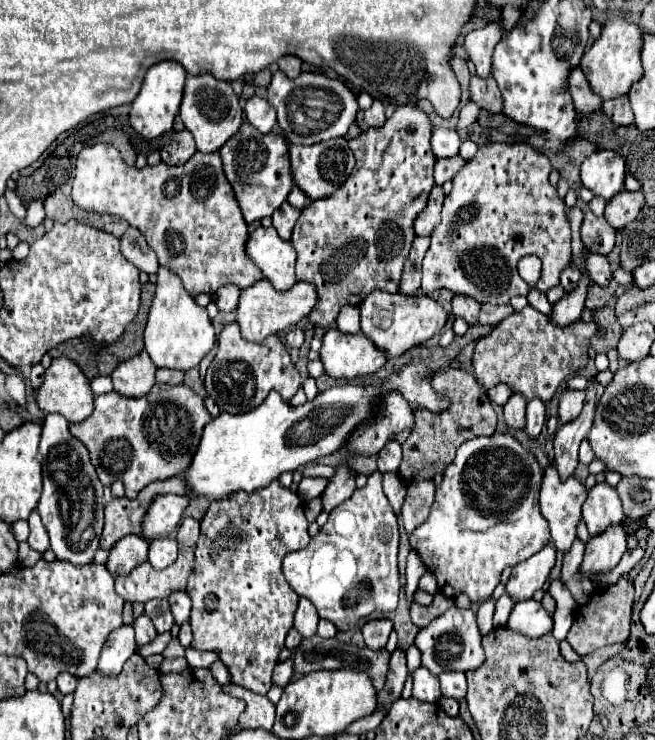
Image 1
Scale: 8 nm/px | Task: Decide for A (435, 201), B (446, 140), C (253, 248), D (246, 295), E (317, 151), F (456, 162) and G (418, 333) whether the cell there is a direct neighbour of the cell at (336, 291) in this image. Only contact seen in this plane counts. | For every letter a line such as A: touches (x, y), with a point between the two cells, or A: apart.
A: touches (421, 211)
B: touches (431, 145)
C: touches (296, 259)
D: touches (314, 291)
E: touches (345, 179)
F: touches (433, 172)
G: touches (378, 290)

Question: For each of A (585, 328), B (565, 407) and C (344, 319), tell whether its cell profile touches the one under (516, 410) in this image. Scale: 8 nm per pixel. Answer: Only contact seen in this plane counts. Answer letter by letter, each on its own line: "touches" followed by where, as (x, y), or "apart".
A: touches (521, 394)
B: apart
C: apart

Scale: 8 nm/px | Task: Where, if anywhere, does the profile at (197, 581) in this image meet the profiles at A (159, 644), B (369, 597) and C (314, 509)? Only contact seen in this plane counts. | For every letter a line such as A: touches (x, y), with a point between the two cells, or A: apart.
A: apart
B: touches (282, 570)
C: touches (304, 514)

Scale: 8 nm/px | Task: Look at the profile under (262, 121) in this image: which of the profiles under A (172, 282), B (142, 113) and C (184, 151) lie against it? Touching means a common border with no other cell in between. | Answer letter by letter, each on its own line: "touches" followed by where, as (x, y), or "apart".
A: apart
B: apart
C: apart

